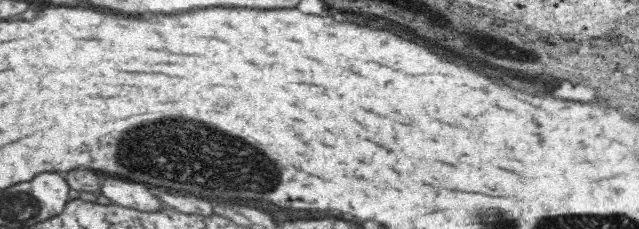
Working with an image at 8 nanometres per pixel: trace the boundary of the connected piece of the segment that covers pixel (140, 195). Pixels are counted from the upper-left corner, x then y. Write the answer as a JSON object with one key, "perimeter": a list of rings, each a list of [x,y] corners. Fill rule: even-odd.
{"perimeter":[[[100,179],[99,189],[112,204],[140,211],[163,207],[145,187],[142,187],[142,183],[130,183],[120,179]]]}

